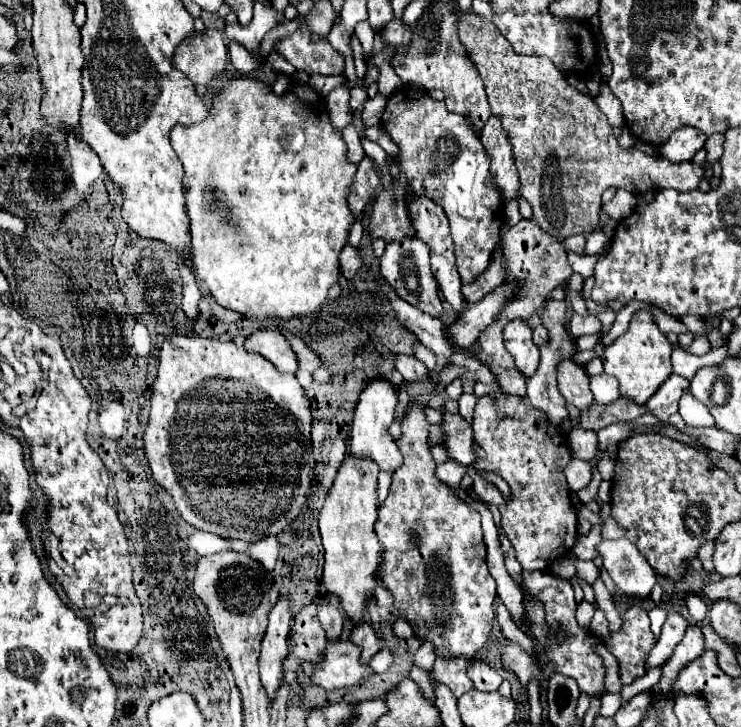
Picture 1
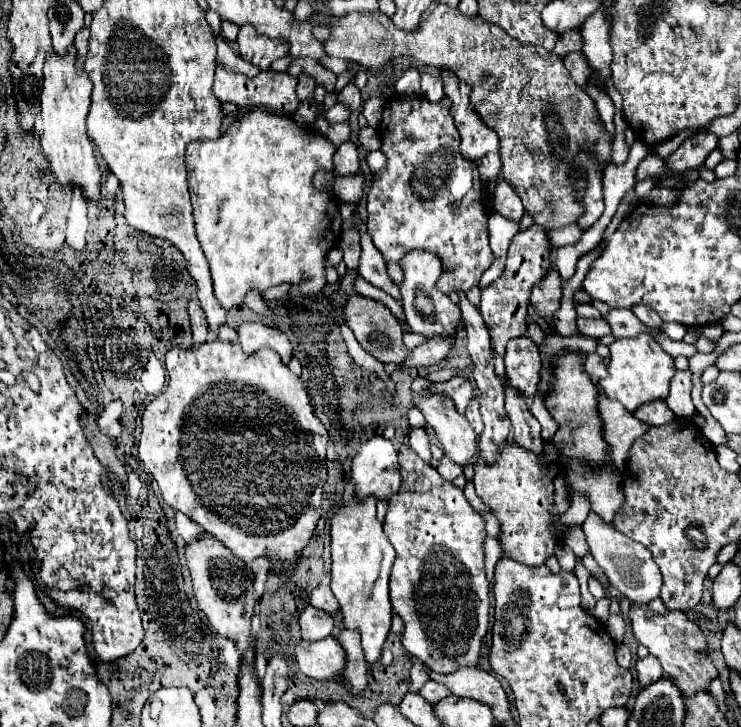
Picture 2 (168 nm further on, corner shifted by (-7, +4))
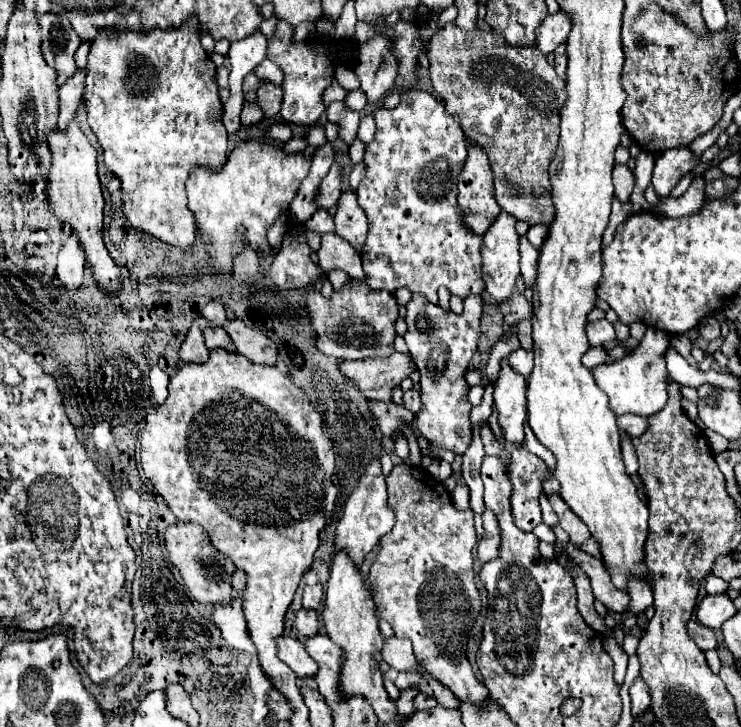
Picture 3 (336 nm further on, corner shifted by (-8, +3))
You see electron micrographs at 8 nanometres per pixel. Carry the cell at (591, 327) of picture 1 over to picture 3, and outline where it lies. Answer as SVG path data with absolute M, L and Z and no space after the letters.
M606 318L596 320L596 322L588 322L586 334L588 334L590 346L604 346L604 344L612 344L612 340L616 340L614 326Z

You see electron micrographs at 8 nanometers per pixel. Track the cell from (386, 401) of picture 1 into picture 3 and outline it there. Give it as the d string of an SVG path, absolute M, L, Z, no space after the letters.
M374 460L366 474L360 478L358 488L350 494L350 498L344 504L344 514L342 520L336 526L336 534L334 534L334 548L330 552L330 558L334 558L338 552L348 554L348 558L356 564L356 568L362 566L366 554L378 544L378 540L392 530L394 526L394 518L392 518L392 510L388 508L388 492L386 492L386 480L384 474L380 470L380 462Z

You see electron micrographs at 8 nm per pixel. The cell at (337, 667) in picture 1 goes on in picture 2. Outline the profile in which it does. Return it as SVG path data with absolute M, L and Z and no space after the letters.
M333 635L315 643L301 641L295 647L295 659L301 673L315 681L339 681L347 665L347 653Z

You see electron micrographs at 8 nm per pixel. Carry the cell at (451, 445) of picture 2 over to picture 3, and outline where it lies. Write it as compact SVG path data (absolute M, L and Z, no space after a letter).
M408 390L408 392L404 392L404 396L402 396L402 400L404 400L404 406L408 408L408 410L412 410L414 414L420 410L420 398L418 398L420 394L416 392L416 390Z

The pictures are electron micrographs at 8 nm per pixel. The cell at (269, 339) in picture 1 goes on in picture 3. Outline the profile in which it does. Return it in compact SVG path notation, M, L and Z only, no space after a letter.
M242 320L228 322L224 326L224 330L232 338L236 352L244 354L246 358L250 358L256 364L276 364L276 358L278 358L276 344L262 332L248 328Z

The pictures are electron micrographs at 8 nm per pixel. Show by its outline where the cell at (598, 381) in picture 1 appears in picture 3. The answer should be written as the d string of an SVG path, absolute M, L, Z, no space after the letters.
M596 346L596 348L590 348L584 356L582 356L582 364L586 366L586 368L594 368L594 366L598 366L598 364L604 364L608 360L608 352L606 352L606 348L604 346Z

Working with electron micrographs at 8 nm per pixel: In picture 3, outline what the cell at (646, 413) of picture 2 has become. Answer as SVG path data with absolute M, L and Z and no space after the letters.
M618 416L616 418L616 426L620 432L626 432L630 438L636 438L644 432L644 428L648 426L648 420L642 416Z

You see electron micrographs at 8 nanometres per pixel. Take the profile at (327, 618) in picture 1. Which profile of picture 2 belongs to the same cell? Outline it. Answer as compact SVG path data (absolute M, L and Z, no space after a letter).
M319 585L317 589L313 589L309 603L313 607L317 607L317 609L327 611L329 615L337 615L339 613L339 603L337 603L331 587L327 587L327 585Z

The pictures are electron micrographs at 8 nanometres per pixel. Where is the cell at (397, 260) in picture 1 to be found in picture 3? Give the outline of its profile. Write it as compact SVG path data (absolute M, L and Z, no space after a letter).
M472 295L471 304L464 306L461 315L444 312L440 306L424 300L424 296L414 296L406 310L408 330L404 334L404 340L408 344L412 362L420 372L422 408L416 414L416 426L430 444L426 456L432 456L436 450L452 450L454 454L464 454L472 442L472 404L468 402L470 384L466 382L464 374L480 340L478 326L483 313L483 297Z

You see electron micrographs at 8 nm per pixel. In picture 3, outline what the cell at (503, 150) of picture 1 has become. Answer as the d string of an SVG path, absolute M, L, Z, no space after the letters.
M500 212L500 216L494 220L494 224L484 234L484 242L482 242L484 290L496 300L496 304L502 304L508 300L508 296L514 292L514 282L520 276L518 252L516 252L516 240L520 240L520 236L514 226L516 226L516 220L512 220L512 216L508 216L506 212Z

